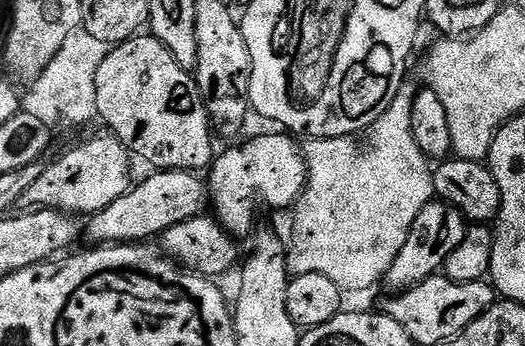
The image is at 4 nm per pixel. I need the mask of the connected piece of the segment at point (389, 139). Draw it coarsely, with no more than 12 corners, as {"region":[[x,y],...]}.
{"region":[[403,86],[304,145],[293,276],[380,285],[435,196]]}

